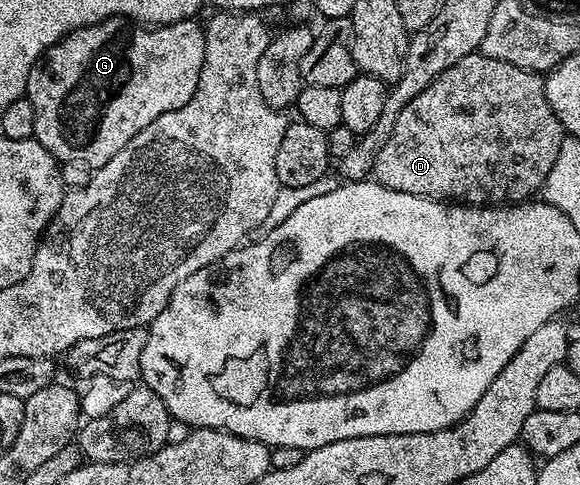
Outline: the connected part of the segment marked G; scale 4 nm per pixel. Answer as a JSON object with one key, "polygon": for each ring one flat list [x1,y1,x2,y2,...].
{"polygon":[[109,18,103,22,73,30,65,38,61,38,55,46,48,48,39,56,38,63,34,65,28,76,25,97,29,98,32,104,32,112,36,112,34,138,49,154,58,159,59,163,80,160,81,163,91,168,108,164,108,160,112,160,112,156,116,156,116,152,120,152,120,148,124,148,128,144,128,140,132,140,132,136,136,136,136,132,144,132,144,128,148,128,148,124,152,124,152,120,156,120,156,116,164,116,164,112,172,112,176,108,188,104,188,100,192,100,204,64,204,40,206,39,205,29,201,25,197,26,196,23,197,21,187,20,173,22,167,26,149,26,128,18]]}

